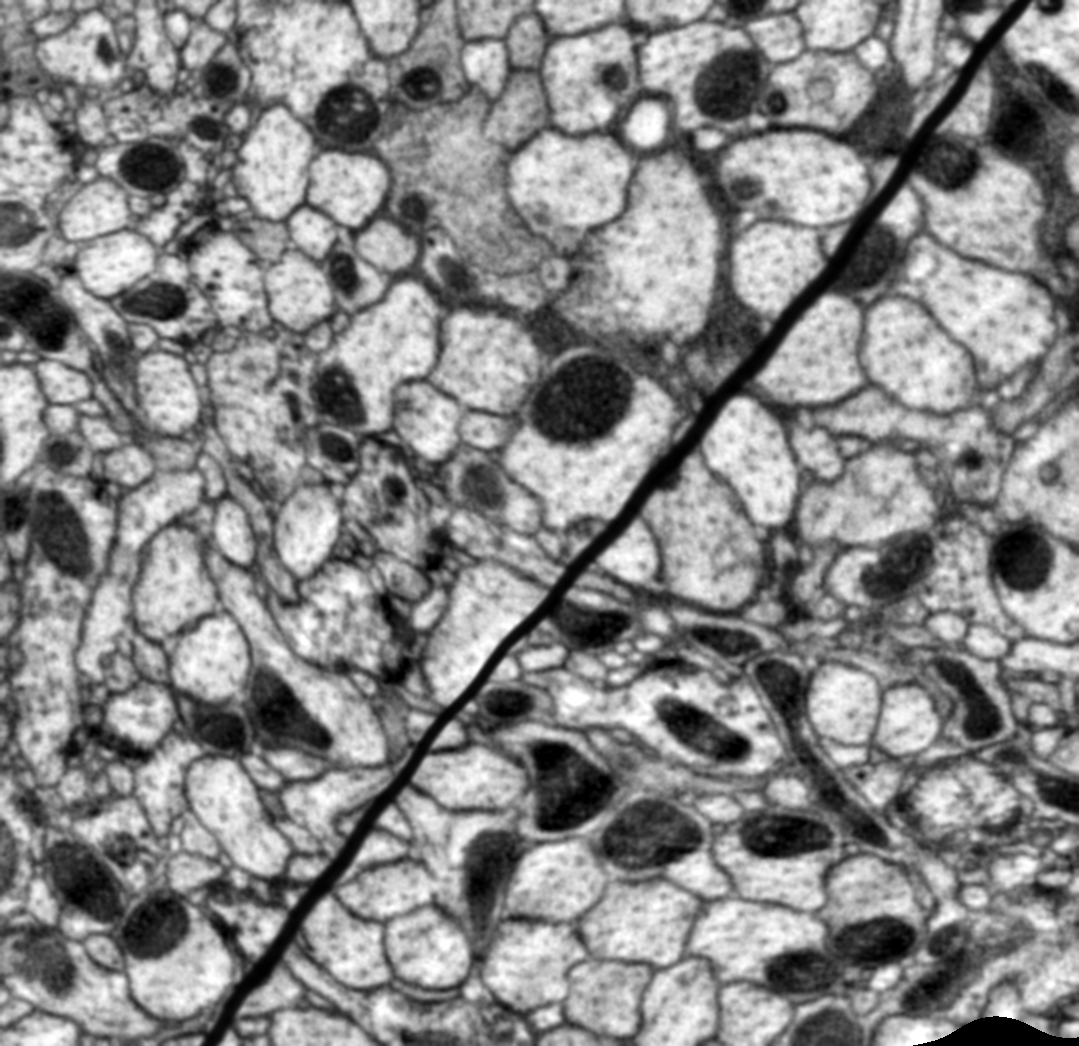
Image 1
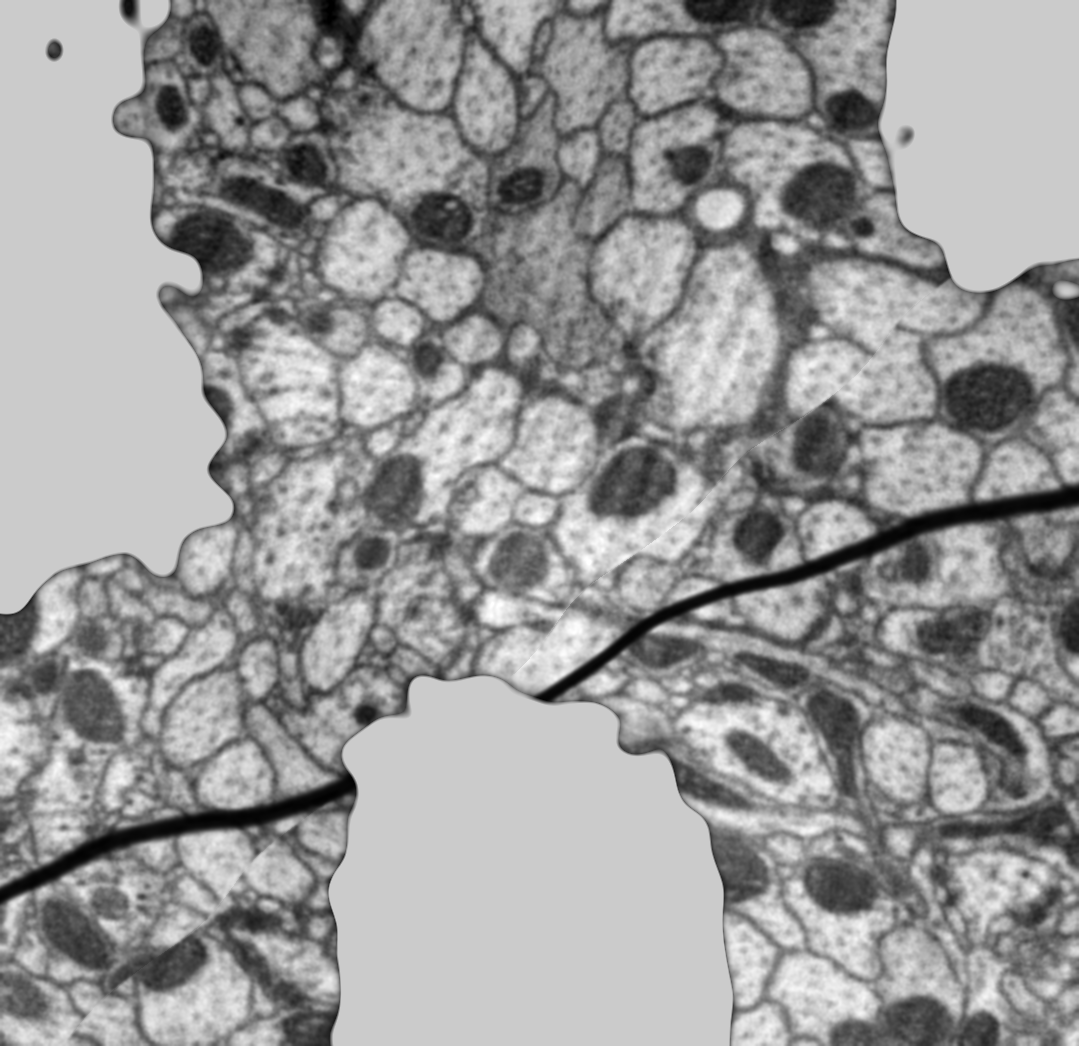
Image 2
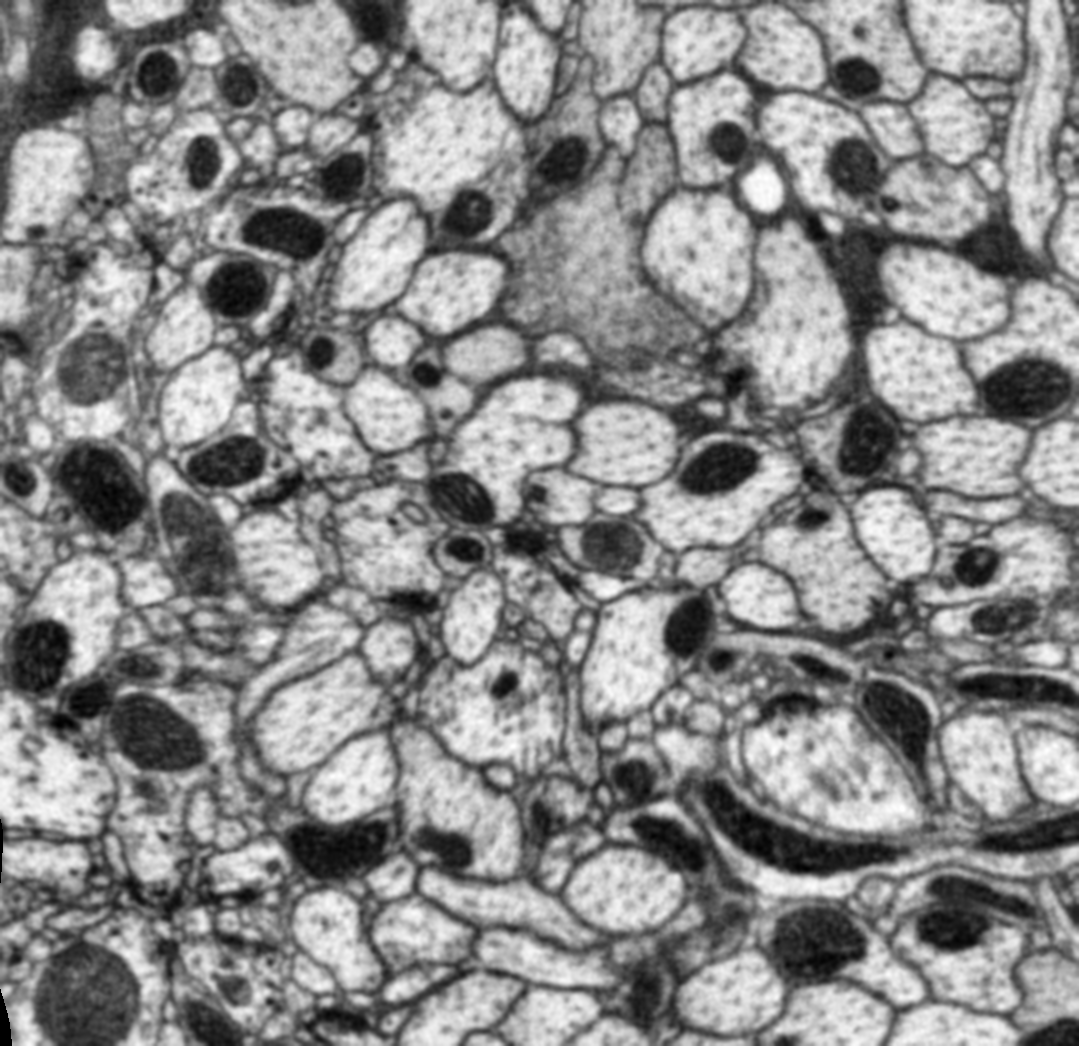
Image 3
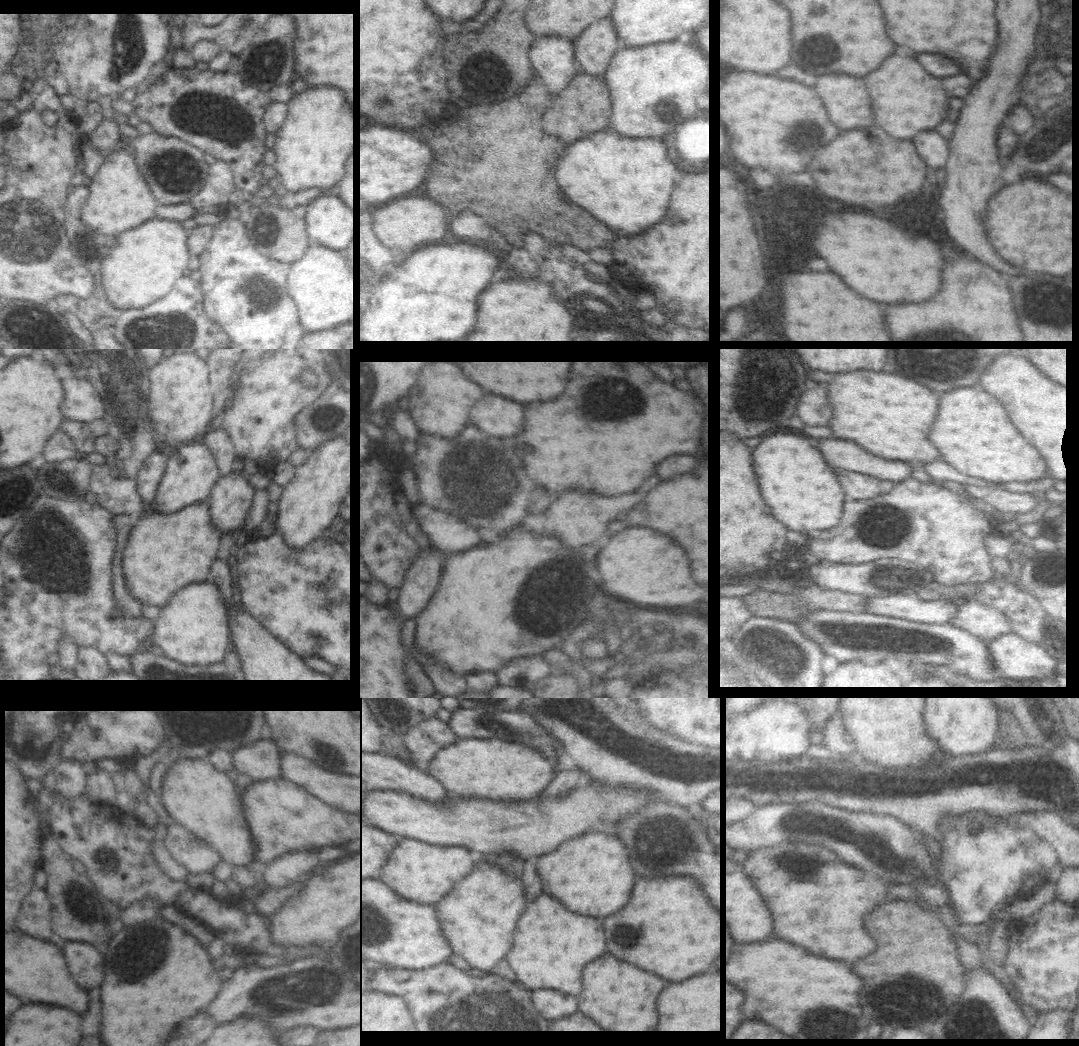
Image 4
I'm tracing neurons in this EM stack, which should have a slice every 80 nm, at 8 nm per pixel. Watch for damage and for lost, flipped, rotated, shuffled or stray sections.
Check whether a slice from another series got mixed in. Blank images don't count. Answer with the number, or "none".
none

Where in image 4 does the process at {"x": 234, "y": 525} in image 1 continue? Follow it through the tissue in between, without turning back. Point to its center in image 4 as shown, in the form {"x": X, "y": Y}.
{"x": 229, "y": 502}

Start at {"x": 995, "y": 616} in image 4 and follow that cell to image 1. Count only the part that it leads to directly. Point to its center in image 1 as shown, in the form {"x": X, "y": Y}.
{"x": 984, "y": 643}

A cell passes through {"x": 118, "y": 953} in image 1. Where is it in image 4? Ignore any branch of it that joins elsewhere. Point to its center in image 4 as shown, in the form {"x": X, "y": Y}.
{"x": 86, "y": 962}

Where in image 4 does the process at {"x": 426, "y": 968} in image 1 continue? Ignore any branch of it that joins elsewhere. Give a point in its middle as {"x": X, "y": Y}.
{"x": 479, "y": 922}

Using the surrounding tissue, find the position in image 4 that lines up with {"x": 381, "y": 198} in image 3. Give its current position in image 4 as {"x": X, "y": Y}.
{"x": 302, "y": 93}

